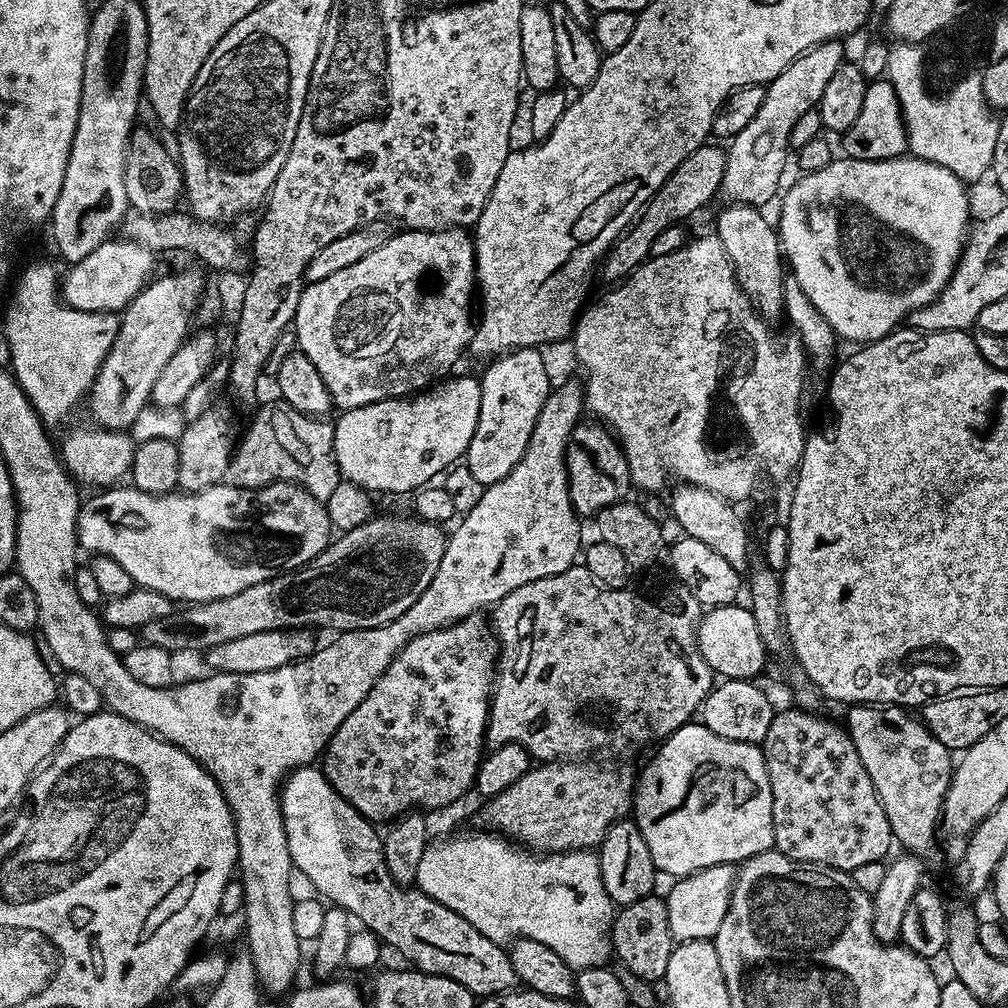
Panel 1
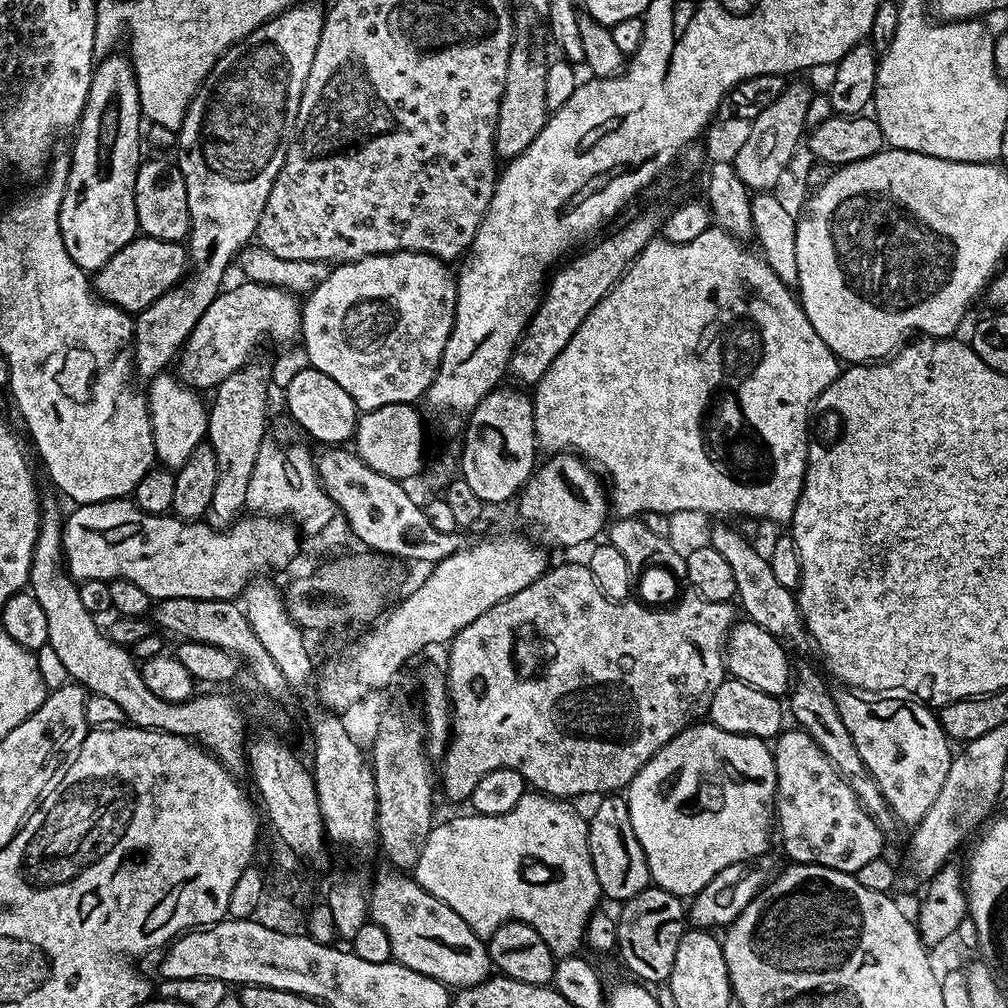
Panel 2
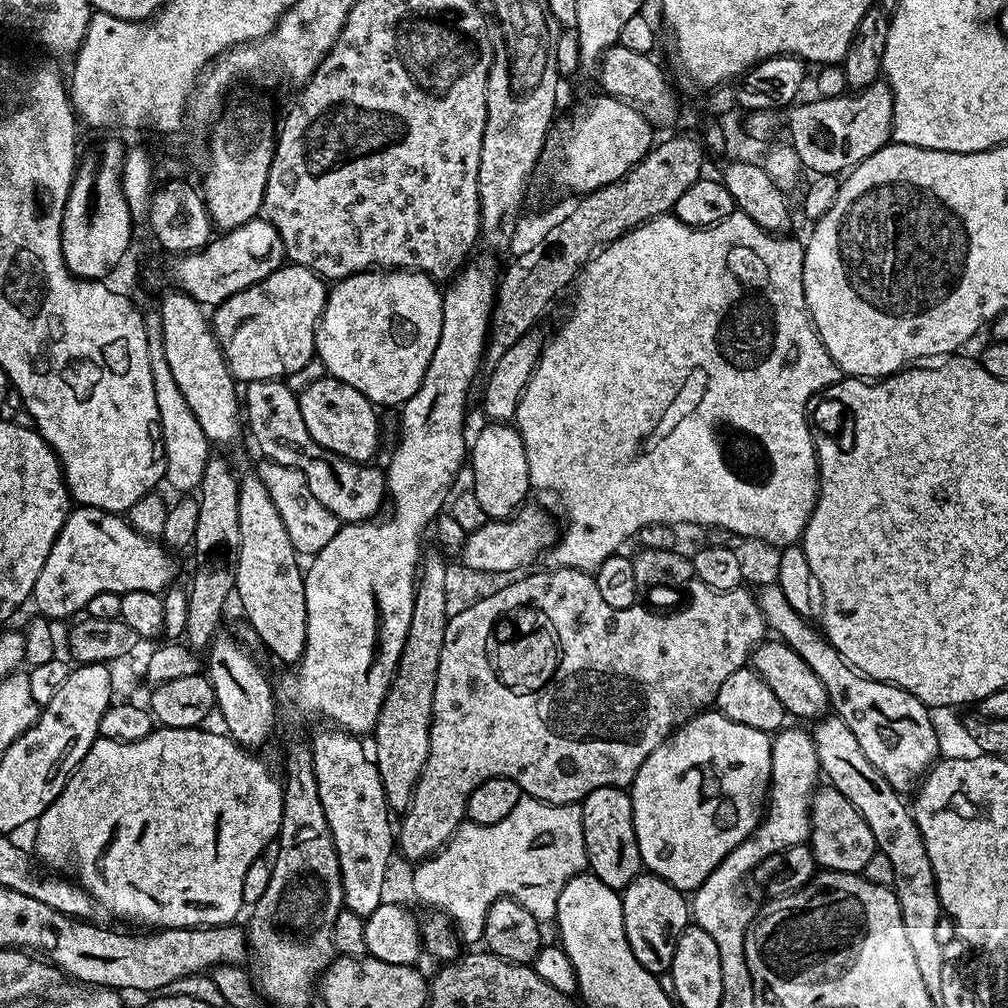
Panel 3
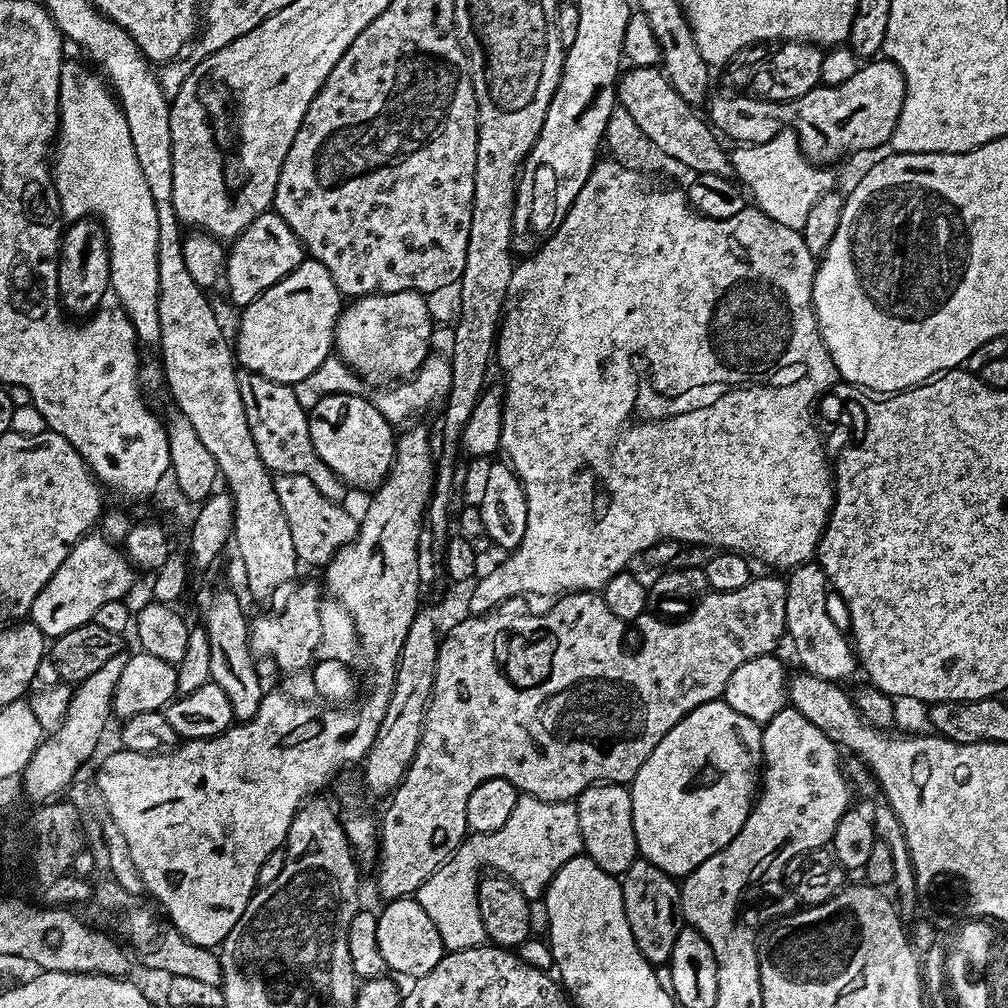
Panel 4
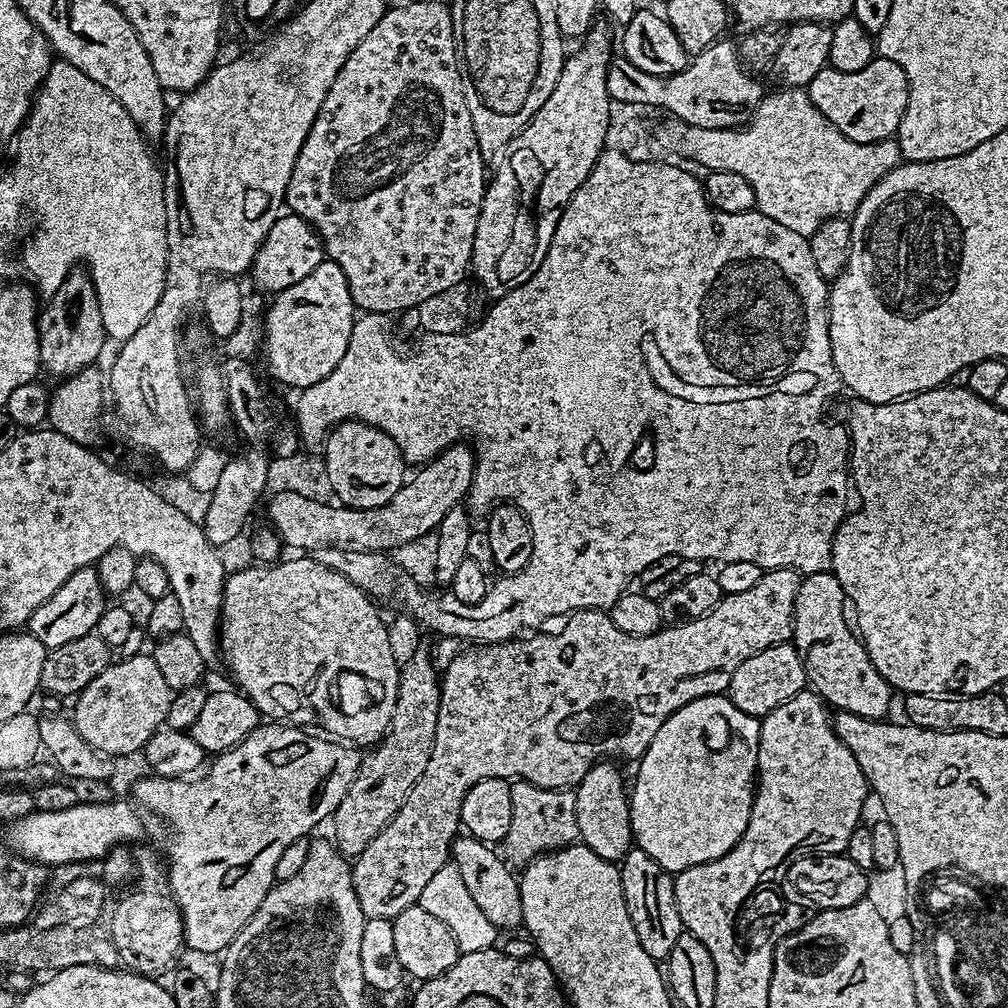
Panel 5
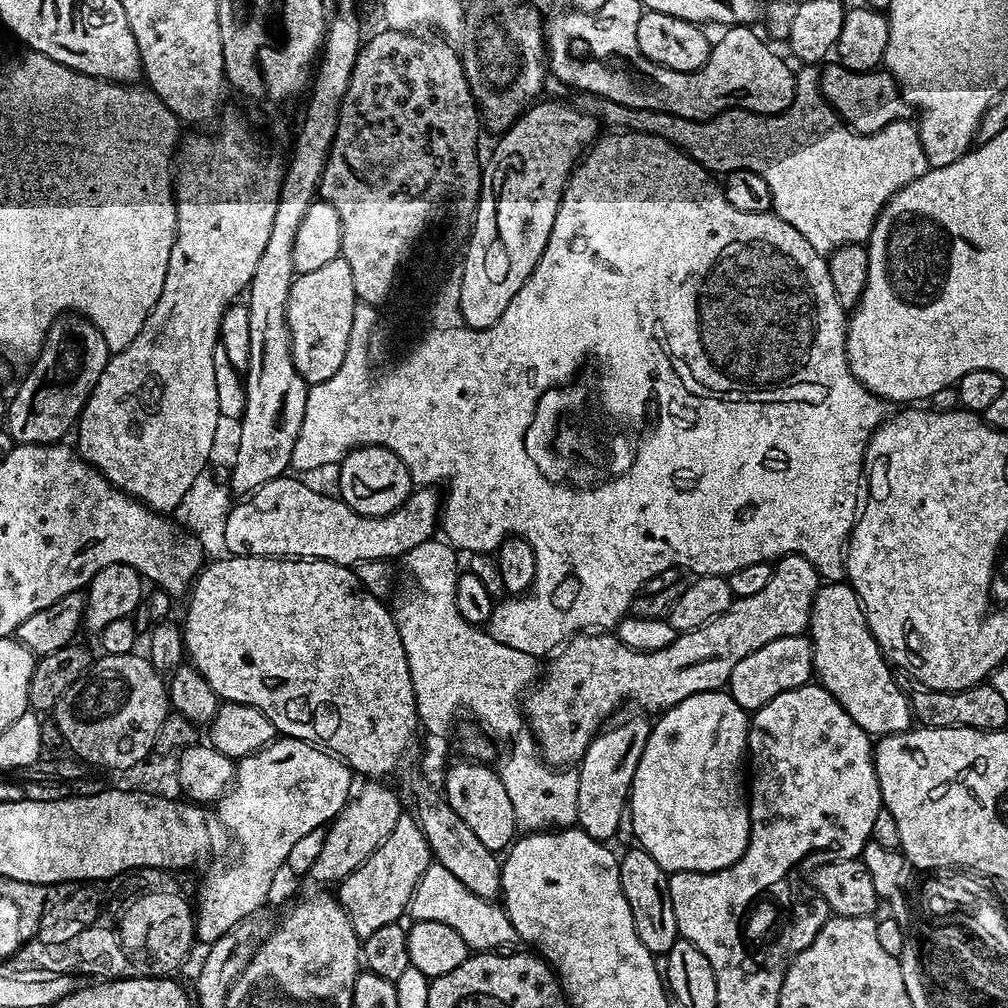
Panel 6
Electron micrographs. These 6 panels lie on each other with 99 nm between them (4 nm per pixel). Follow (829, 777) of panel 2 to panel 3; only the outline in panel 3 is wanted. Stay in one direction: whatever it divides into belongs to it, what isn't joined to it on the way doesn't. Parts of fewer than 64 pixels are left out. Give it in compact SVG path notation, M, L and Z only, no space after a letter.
M831 786L817 787L810 809L810 847L817 865L829 872L863 873L870 854L874 854L876 844L866 820L850 804L850 799L843 797Z

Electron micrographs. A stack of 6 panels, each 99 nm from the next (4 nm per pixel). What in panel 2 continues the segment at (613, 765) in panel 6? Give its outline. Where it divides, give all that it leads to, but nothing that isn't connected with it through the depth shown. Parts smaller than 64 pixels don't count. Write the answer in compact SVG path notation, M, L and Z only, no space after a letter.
M608 794L597 800L600 801L597 802L596 809L588 820L588 845L594 874L605 897L609 896L612 900L623 902L634 898L634 894L649 887L646 854L638 842L638 834L634 834L634 826L630 826L627 799L620 794Z

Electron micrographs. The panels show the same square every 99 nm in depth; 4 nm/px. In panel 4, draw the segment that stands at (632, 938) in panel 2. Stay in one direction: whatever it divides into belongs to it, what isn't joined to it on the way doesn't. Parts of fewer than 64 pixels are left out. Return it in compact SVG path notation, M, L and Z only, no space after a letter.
M637 858L622 873L620 889L624 899L626 922L630 922L630 934L634 934L638 950L653 966L667 965L671 961L674 942L682 927L680 884L658 866L643 858Z

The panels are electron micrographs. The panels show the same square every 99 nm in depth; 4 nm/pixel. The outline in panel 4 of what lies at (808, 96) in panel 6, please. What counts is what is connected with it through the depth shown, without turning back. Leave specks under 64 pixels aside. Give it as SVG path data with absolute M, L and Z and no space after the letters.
M783 130L770 142L761 145L745 144L736 146L730 152L732 171L735 177L750 193L761 212L782 226L800 232L806 225L806 216L815 202L827 192L833 191L832 176L827 167L813 163L804 156L799 138L791 130Z

